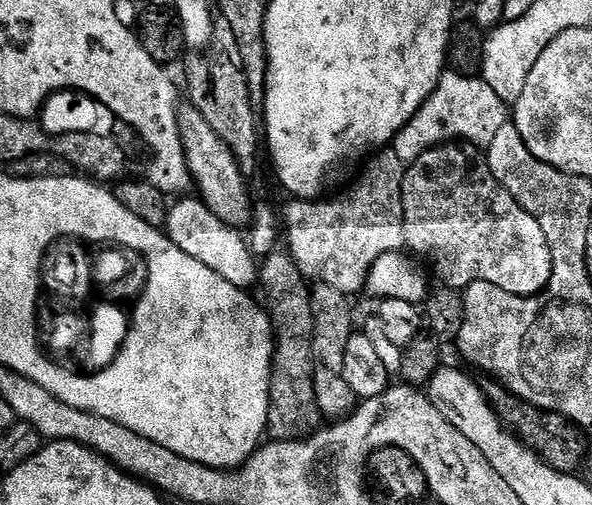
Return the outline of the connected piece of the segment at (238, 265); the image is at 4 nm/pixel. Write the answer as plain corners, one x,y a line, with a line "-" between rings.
193,198
170,209
167,237
187,256
193,256
195,260
199,260
199,264
211,268
211,272
219,272
219,276
223,276
227,284
235,284
244,291
256,287
259,282
259,262
250,250
250,243
244,237
241,239
242,231
223,224
223,220
212,214
204,202

